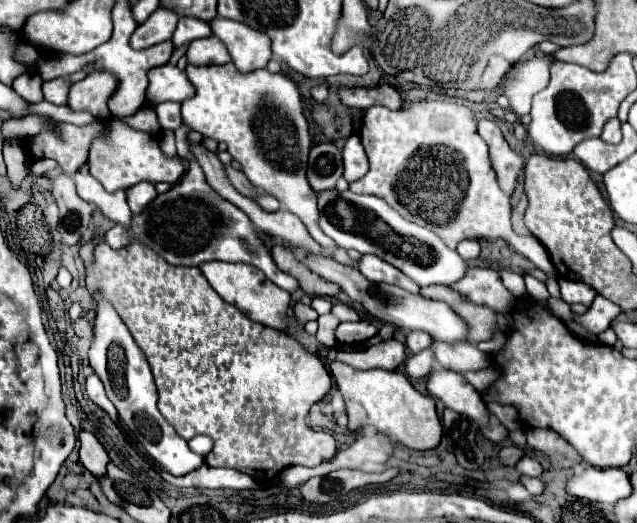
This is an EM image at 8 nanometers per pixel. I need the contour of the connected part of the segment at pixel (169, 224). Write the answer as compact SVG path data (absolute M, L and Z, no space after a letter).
M191 162L185 176L181 176L181 180L173 184L169 192L159 194L147 206L145 212L141 212L139 216L133 216L131 230L125 230L121 224L115 224L105 234L105 242L115 250L127 246L133 238L151 246L169 264L199 266L209 260L245 262L263 270L265 276L271 282L275 282L279 288L287 288L287 290L299 288L297 278L289 276L287 272L281 272L277 264L273 264L273 258L269 256L269 250L263 238L255 232L247 214L241 212L237 206L229 204L229 200L221 198L205 182L205 176L201 176L201 168L197 162Z

